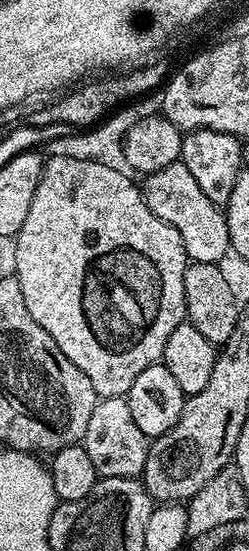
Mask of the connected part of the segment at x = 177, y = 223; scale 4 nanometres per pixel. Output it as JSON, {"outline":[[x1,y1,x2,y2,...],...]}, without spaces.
{"outline":[[182,160,174,161,169,167,161,167,161,171,146,174,142,178,141,188,149,211,181,235,188,262,218,265,221,257,231,249,227,214,213,203,213,199,209,199,209,195,205,195,205,191,201,191,197,179,189,175,189,167,185,167]]}

